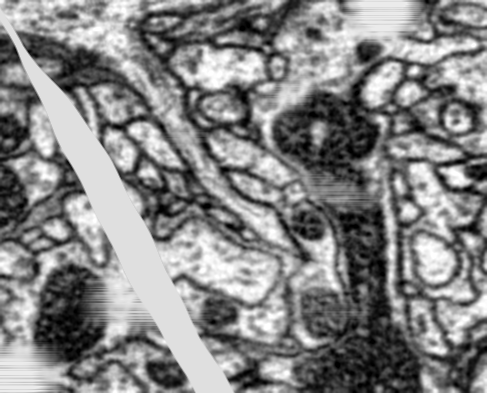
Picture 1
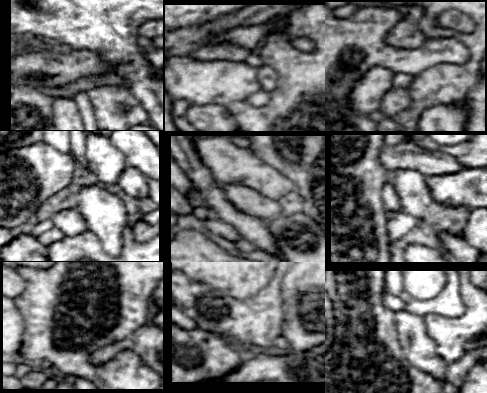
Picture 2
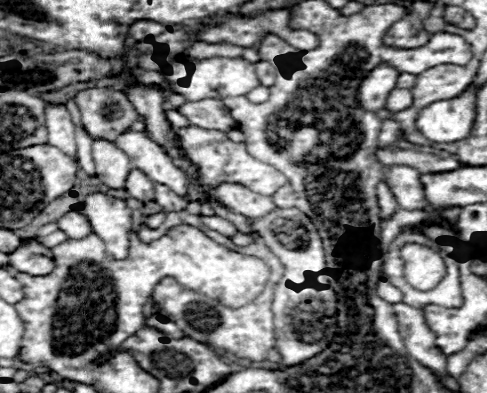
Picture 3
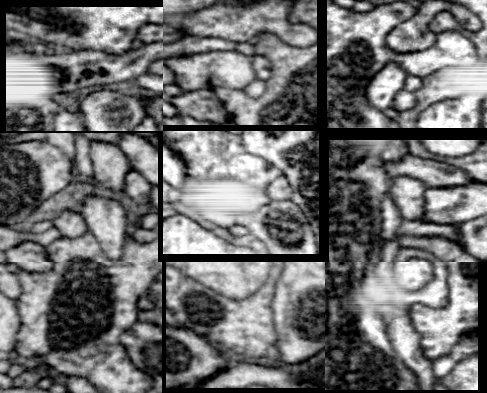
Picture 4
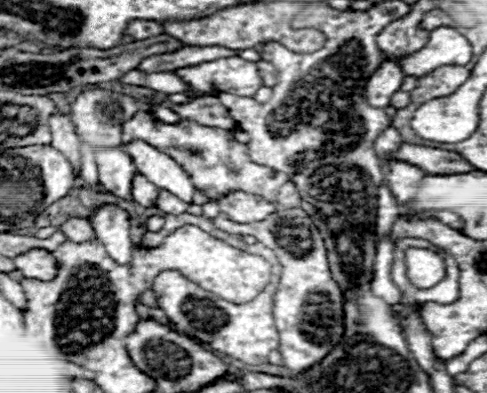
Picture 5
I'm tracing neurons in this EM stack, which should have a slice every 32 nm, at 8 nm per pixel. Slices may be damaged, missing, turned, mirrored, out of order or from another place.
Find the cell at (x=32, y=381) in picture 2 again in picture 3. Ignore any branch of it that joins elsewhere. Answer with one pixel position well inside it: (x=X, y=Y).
(x=32, y=386)

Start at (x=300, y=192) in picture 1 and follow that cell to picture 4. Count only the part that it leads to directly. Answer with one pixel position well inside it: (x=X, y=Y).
(x=281, y=191)

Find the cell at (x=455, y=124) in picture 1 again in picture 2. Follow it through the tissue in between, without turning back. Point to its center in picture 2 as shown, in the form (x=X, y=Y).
(x=441, y=124)

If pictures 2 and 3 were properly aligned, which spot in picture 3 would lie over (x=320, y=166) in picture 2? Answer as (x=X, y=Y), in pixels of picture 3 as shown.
(x=312, y=161)

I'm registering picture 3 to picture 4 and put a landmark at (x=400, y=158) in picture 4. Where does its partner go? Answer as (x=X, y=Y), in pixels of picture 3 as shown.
(x=395, y=145)

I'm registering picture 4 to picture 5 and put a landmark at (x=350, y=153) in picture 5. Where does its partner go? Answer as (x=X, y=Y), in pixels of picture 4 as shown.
(x=355, y=164)

